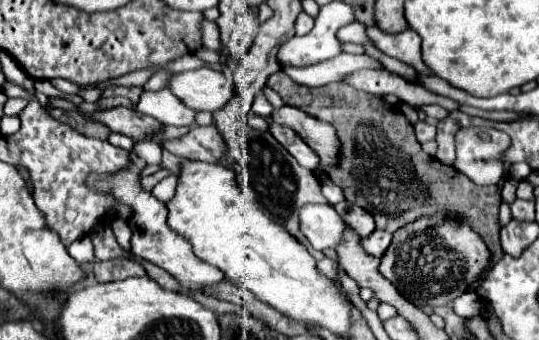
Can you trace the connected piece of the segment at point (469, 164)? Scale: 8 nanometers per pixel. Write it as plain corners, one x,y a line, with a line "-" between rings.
463,128
459,130
455,140
457,140
457,160
453,166
459,172
463,172
467,178
471,178
475,184
481,184
481,186
497,184
501,180
503,164
499,162
499,158
511,144
511,138
507,134
495,128

